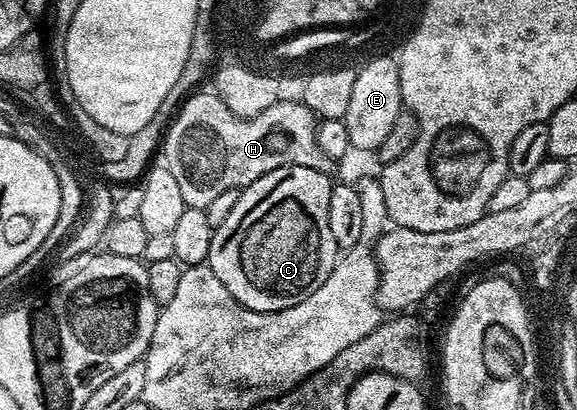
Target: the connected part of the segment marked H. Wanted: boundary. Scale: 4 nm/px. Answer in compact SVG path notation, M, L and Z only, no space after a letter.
M194 92L181 103L163 135L159 158L167 172L171 172L171 176L175 176L175 181L179 183L186 206L204 210L207 204L211 204L211 200L215 200L215 196L228 190L242 191L255 180L259 180L259 176L267 176L267 172L275 168L302 166L324 171L330 169L331 159L321 151L317 143L318 119L305 107L304 102L285 101L278 100L271 104L271 108L259 112L259 116L251 119L235 116L231 108L227 108L227 104L223 104L223 100L213 92Z

